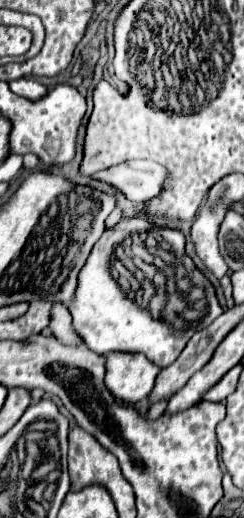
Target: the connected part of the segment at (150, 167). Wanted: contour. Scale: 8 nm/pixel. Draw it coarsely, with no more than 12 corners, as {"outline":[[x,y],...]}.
{"outline":[[129,160],[93,178],[141,204],[161,192],[165,168]]}

